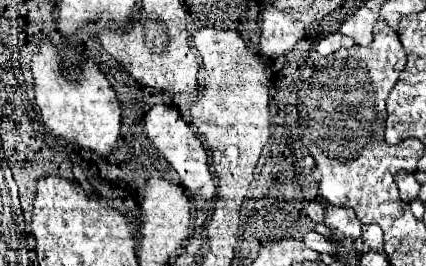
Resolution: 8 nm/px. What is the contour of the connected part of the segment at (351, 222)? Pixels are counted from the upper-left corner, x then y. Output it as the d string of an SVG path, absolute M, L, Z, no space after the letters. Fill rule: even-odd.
M329 206L325 210L325 226L335 230L337 234L343 234L343 236L349 236L349 238L361 236L361 222L351 208Z

